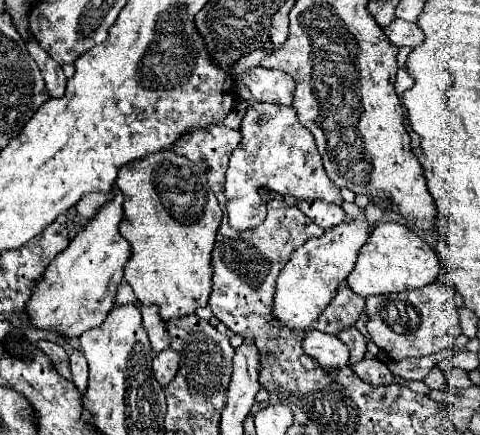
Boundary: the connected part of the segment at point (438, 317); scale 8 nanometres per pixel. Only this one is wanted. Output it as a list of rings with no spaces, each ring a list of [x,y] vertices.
[[[433,282],[417,290],[403,290],[389,296],[369,296],[365,306],[369,338],[393,360],[409,356],[423,358],[447,350],[461,334],[459,314],[451,298],[453,290],[445,282]]]

